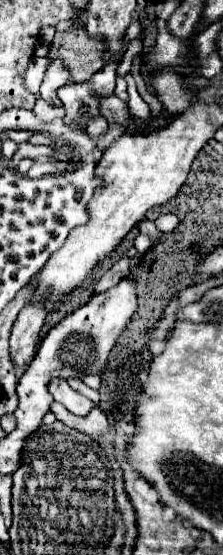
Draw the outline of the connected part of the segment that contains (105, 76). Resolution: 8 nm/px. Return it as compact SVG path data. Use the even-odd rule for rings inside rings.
M114 60L114 64L106 64L84 84L66 84L58 90L58 98L62 100L66 110L66 126L86 134L86 122L96 120L100 116L100 100L114 94L118 62L120 60ZM82 116L86 116L86 122Z

